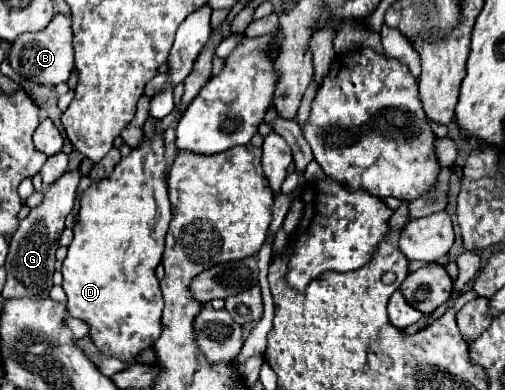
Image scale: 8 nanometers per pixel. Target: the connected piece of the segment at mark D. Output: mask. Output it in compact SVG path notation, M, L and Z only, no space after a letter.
M163 136L153 140L143 140L127 158L123 158L111 176L97 184L91 184L81 196L81 210L77 224L73 228L75 238L69 246L69 254L63 262L63 290L69 298L67 310L73 318L89 324L89 336L97 350L105 356L115 356L125 364L137 360L137 356L153 348L155 340L161 336L161 310L163 296L159 290L159 280L155 278L155 268L161 262L165 248L165 234L171 220L171 204L167 196L167 164L163 158L165 146Z

